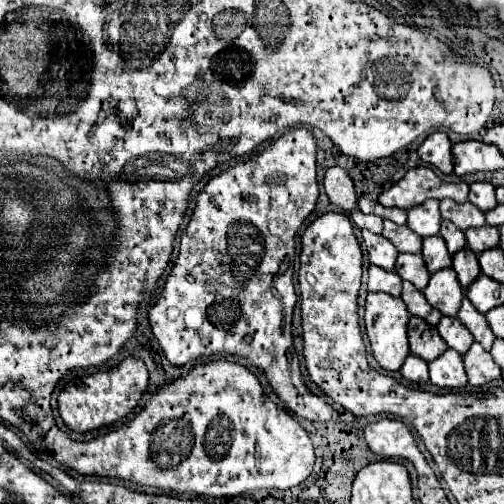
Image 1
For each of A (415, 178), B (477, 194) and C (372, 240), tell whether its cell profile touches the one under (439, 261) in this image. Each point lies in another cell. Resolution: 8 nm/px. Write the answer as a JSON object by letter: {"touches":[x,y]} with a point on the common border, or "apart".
{"A":"apart","B":"apart","C":"apart"}

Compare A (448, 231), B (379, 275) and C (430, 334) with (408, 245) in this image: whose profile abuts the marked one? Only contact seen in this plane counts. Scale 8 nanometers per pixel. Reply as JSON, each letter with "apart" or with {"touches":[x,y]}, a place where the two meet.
{"A":"apart","B":"apart","C":"apart"}

